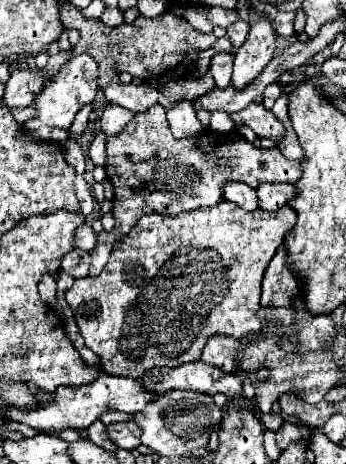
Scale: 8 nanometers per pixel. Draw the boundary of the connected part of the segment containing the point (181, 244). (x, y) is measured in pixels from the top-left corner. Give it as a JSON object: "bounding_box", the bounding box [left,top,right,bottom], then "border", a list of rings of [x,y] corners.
{"bounding_box":[65,200,297,378],"border":[[[223,200],[211,208],[181,212],[177,216],[147,214],[113,248],[107,266],[97,278],[75,280],[65,292],[73,318],[109,376],[141,378],[153,368],[177,368],[201,360],[201,350],[213,334],[245,338],[261,330],[257,320],[261,280],[269,260],[283,244],[285,234],[295,226],[297,214],[285,206],[271,214],[265,210],[245,212],[233,202]]]}

